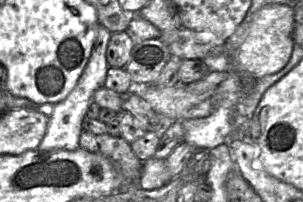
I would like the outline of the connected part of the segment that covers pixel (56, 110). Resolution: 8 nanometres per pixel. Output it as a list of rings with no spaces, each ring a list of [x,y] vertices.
[[[99,26],[91,55],[76,85],[65,99],[48,107],[48,111],[45,113],[48,116],[46,133],[37,149],[41,151],[73,151],[79,148],[79,138],[83,131],[82,122],[86,115],[87,107],[93,101],[94,92],[104,85],[109,68],[106,60],[106,50],[111,35],[112,33],[105,27]]]

